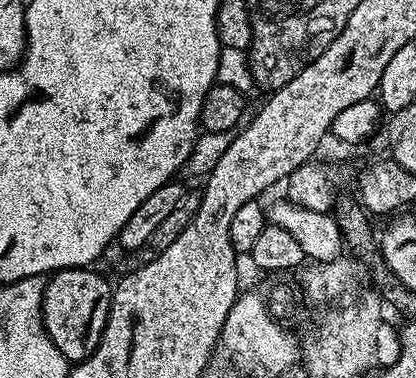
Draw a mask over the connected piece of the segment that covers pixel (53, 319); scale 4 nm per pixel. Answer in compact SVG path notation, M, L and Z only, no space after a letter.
M63 268L45 280L41 317L51 342L71 362L80 362L96 350L107 326L114 285L88 268Z

